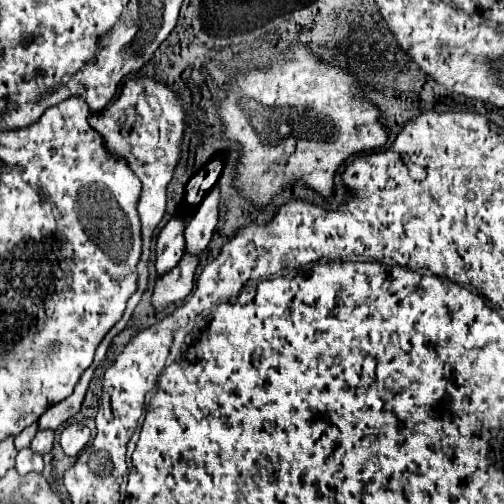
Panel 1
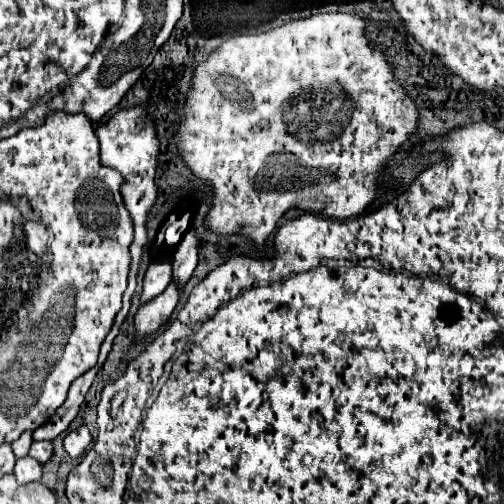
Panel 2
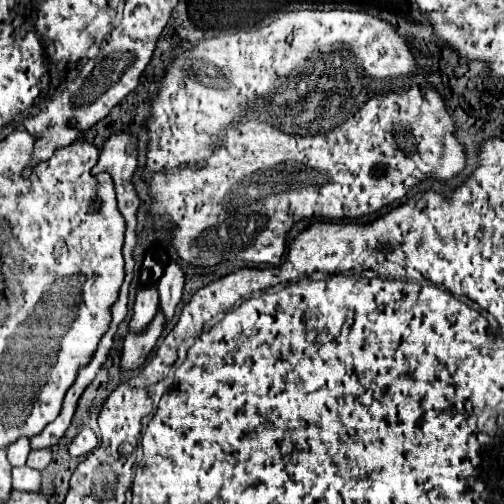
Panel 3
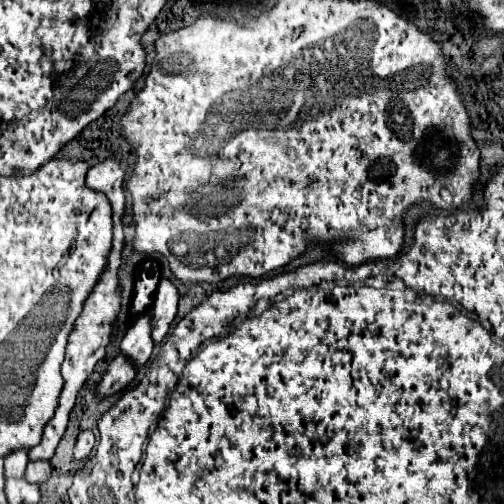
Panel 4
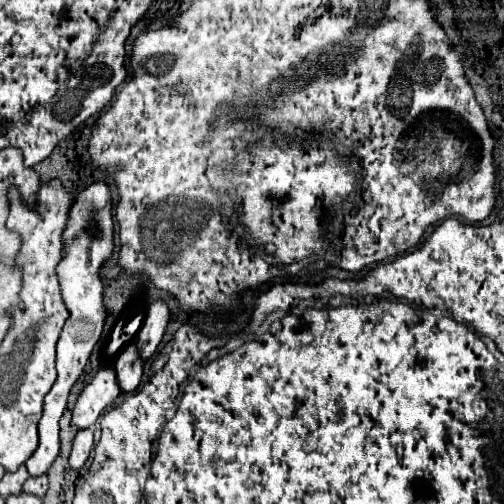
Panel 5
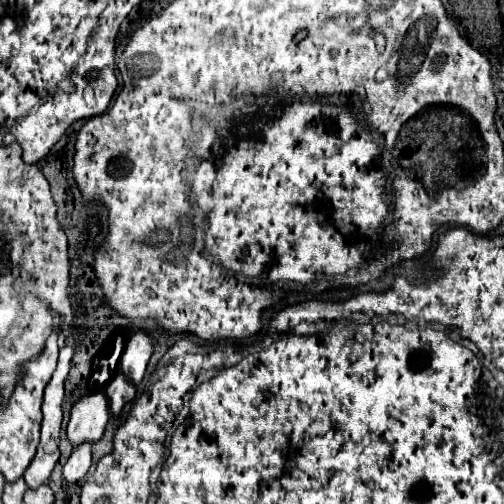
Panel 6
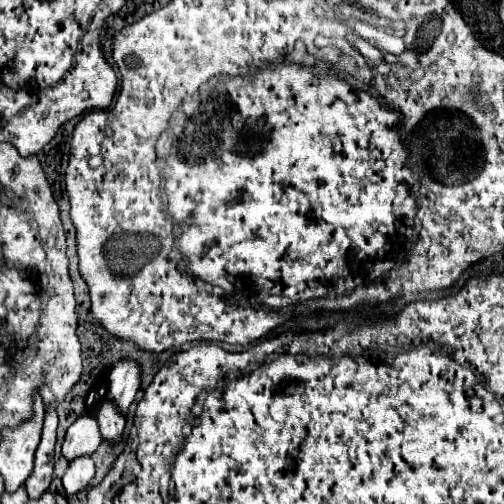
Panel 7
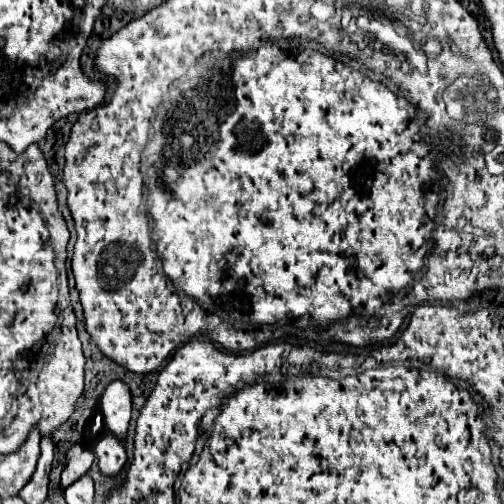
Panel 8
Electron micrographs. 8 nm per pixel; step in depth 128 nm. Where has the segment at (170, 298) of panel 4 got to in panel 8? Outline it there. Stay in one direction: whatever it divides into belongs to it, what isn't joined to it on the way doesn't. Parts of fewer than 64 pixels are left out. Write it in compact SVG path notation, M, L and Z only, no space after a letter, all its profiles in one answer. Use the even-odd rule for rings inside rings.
M114 380L108 384L108 388L102 394L102 414L104 414L104 426L120 440L124 440L130 414L132 414L132 394L130 386L122 380Z

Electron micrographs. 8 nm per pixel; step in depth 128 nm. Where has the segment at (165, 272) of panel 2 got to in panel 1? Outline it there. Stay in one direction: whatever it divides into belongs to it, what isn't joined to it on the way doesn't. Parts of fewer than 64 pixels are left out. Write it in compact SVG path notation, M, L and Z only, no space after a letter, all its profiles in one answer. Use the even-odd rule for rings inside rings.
M180 210L172 216L172 220L160 230L156 238L156 270L158 276L174 268L184 254L184 228L190 220L190 214Z

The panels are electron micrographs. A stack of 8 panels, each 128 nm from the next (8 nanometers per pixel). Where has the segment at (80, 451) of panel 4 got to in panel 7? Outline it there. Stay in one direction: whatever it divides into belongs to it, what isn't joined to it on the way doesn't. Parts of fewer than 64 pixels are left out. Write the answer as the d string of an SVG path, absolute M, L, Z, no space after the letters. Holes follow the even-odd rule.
M80 456L80 460L72 460L72 464L68 466L68 470L62 478L62 484L64 484L64 490L68 494L76 494L76 492L88 488L92 478L94 478L92 458L90 456Z

